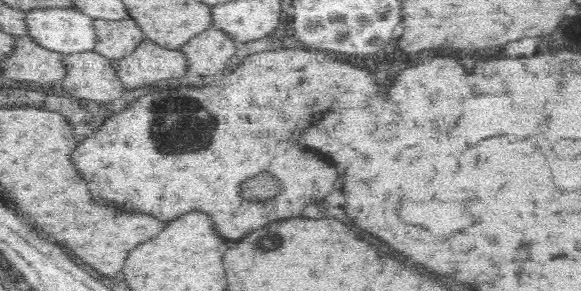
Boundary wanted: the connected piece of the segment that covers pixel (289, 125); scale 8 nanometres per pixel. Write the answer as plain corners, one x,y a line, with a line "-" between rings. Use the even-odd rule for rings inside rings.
289,48
289,50
275,50
275,52
269,50
269,52
253,54
235,72
223,78
221,86
205,86
205,94
203,88
154,86
147,88
149,88
147,95
133,100
125,112
111,116
93,136
83,140
75,148
73,162
77,164
77,170
87,180
87,184
93,186
91,194
95,196
95,200
101,200
103,204
113,204
113,208
121,208
123,212
153,214
157,216
157,220
175,220
191,210
201,210
213,216
217,232
229,240
243,238
255,232
257,228
271,224
273,220
301,216
301,208
305,208
303,206
305,202
297,200
297,192
299,196
301,192
305,194
317,192
317,198
313,200
321,200
325,192
333,192
333,184
337,184
337,176
341,176
341,168
337,168
337,164
325,164
325,160
321,160
317,152
309,152
309,148
301,144
301,132
315,120
321,120
325,112
333,112
335,106
339,108
365,106
367,100
379,92
377,76
373,72
365,72
351,64
337,62
323,52
303,50
303,48
-
311,168
313,172
317,170
317,174
313,174
317,176
315,180
311,178
307,180
307,174
303,174
303,172
311,172
-
261,172
269,172
281,182
281,200
273,200
273,202
239,200
241,196
239,186

